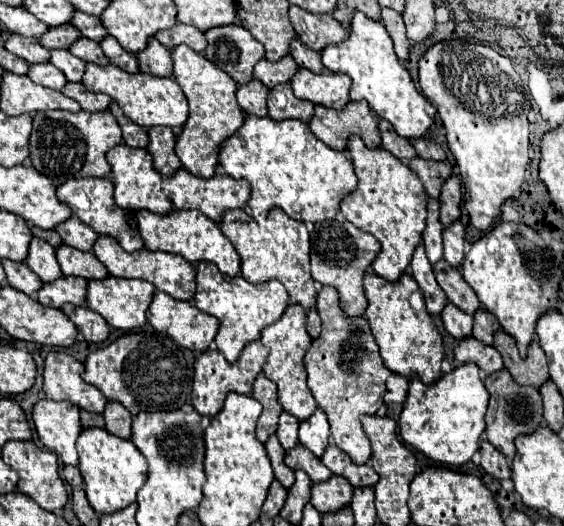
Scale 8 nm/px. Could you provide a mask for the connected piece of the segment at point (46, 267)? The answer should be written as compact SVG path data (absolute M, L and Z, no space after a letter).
M32 239L30 243L30 251L28 251L28 259L26 265L44 281L56 281L58 277L62 277L62 269L56 261L56 251L44 241L44 239Z

